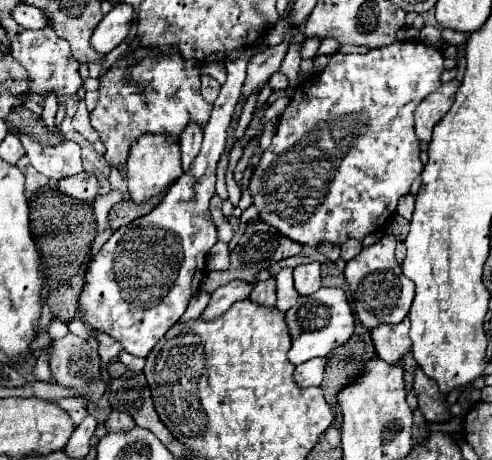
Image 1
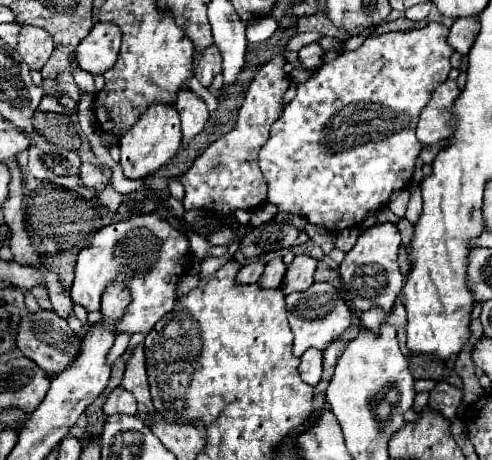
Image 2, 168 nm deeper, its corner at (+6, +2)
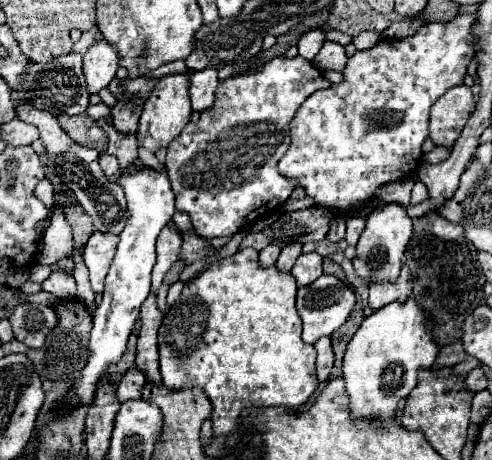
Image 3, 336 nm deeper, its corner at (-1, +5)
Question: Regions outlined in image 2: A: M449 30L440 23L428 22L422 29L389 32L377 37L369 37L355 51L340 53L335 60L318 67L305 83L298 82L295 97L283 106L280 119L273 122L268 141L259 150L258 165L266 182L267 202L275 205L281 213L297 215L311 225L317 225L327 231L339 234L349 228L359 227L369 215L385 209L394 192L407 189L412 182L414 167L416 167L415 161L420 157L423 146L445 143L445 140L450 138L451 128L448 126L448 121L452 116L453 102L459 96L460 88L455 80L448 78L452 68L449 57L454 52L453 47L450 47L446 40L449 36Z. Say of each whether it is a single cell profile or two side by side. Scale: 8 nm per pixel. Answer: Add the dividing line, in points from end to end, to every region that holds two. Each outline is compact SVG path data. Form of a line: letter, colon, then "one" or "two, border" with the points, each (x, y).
A: two, border (447, 77), (431, 93), (417, 117), (415, 135), (423, 145)

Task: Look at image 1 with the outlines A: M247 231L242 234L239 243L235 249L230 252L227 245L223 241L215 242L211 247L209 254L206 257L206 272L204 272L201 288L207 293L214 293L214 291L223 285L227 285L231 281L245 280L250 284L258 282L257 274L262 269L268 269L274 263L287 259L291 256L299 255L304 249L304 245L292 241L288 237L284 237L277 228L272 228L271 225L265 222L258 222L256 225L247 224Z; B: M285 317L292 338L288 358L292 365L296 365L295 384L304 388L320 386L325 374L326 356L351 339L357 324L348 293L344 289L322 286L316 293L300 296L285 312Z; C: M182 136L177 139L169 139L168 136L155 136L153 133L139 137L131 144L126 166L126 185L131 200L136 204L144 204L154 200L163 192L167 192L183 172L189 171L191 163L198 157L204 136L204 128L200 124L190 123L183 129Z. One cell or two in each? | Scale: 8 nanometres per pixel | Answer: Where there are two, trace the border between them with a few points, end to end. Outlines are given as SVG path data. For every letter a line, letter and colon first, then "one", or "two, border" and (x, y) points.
A: two, border (230, 252), (229, 264), (226, 269), (207, 271)
B: two, border (325, 356), (315, 356), (296, 365)
C: two, border (177, 138), (181, 153), (181, 167), (184, 171)

